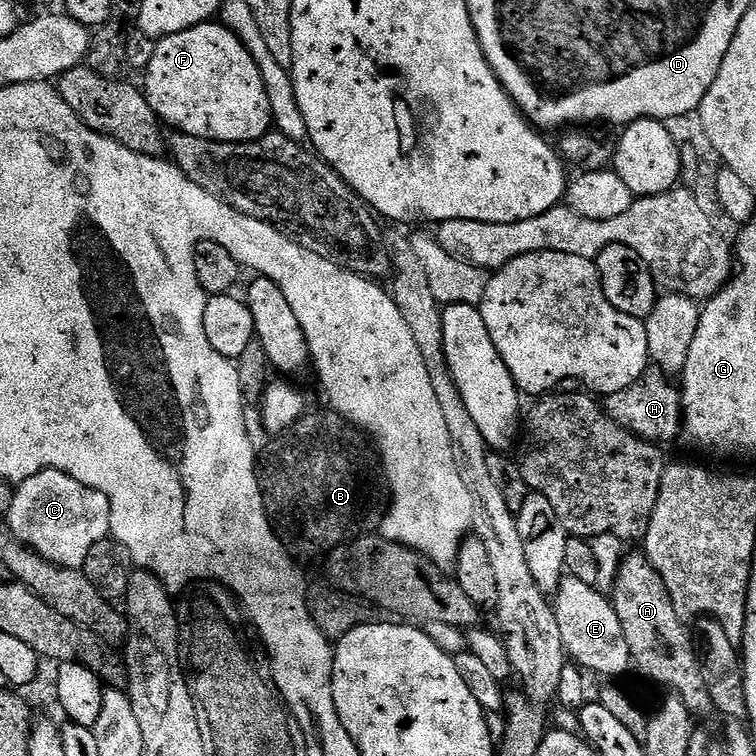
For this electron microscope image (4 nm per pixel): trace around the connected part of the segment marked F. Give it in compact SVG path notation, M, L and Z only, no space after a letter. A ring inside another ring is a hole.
M222 22L163 36L156 41L154 58L142 79L142 91L157 117L177 133L245 144L262 138L273 127L270 98L258 62Z

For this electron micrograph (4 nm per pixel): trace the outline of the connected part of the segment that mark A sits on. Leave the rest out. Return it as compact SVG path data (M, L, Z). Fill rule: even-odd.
M644 554L625 555L616 575L616 585L610 589L610 599L616 607L618 622L626 633L626 643L630 645L633 665L644 676L649 676L656 684L672 688L692 711L693 717L700 718L713 711L712 699L704 682L704 669L698 648L692 645L693 633L689 625L680 619L674 610L674 602L662 580L662 574L654 568Z

